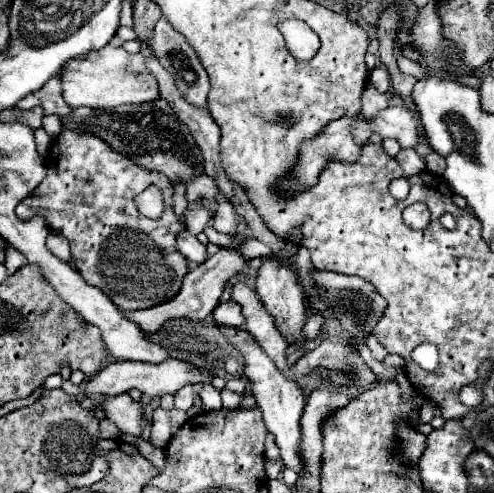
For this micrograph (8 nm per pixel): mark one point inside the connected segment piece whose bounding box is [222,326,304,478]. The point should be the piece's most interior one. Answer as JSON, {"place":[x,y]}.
{"place":[281,401]}

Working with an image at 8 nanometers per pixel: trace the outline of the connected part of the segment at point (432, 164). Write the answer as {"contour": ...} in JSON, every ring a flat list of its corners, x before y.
{"contour":[[430,152,430,154,426,156,426,168,428,168,430,172,434,172,434,174,442,174,442,172,446,170,446,160,440,158,436,152]]}

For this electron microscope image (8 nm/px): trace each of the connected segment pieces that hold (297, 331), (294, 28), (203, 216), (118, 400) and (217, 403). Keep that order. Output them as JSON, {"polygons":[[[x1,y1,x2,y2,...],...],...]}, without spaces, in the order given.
{"polygons":[[[276,254,264,258,264,264,258,270,258,280,256,280,256,292,260,294,266,310,276,318,276,326,280,328,282,336,288,340,288,344,294,346,302,346,304,344,304,336,302,336,302,326,306,322,306,314,304,314,304,296,302,296,302,288,296,284,296,274,292,272,292,268,288,264,282,264,278,260]],[[284,20,278,24,286,46,290,50,290,54,298,60,310,60,318,48,320,48,320,40,318,36,300,20]],[[188,204,188,212,186,212,186,224,188,224,188,232,198,236,200,232,204,232,208,220,210,220,210,212,208,210,200,210,198,204]],[[128,394,110,396,102,402,102,408,106,412,106,418,110,418,120,432,140,436,142,426,146,422,144,418,144,406,142,402,132,400]],[[212,384,204,386,204,390,200,392,200,398,202,398,202,402,204,402,204,409,206,412,220,410,220,408,222,408,220,392,218,392]]]}

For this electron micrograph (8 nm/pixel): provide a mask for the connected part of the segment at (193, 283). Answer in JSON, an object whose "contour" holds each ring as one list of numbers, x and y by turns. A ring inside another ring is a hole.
{"contour":[[220,248,218,254,214,254,212,258,208,258,204,264,200,264,198,268,190,270,186,276,184,276,184,282,182,282,182,288,178,290,178,294,164,302,164,304,158,304,154,308,148,308,148,310,136,310,136,312,128,312,126,316,138,324,138,328,142,332,156,332,166,320,170,318,192,318,192,320,204,320,218,304,220,296,222,296,222,290,224,286,230,282,232,276,236,276,238,272,242,272,242,266,244,266,244,260,242,256,236,252,236,250,226,250,226,248]]}

